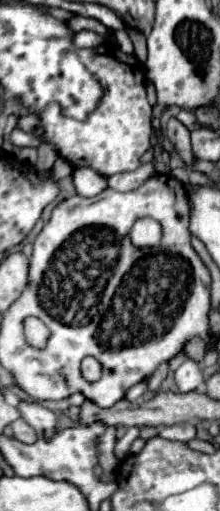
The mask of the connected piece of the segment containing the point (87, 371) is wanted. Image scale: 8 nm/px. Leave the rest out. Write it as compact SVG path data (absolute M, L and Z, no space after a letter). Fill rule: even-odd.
M85 357L81 363L81 371L87 381L97 381L101 377L101 365L99 361L95 361L95 357Z

